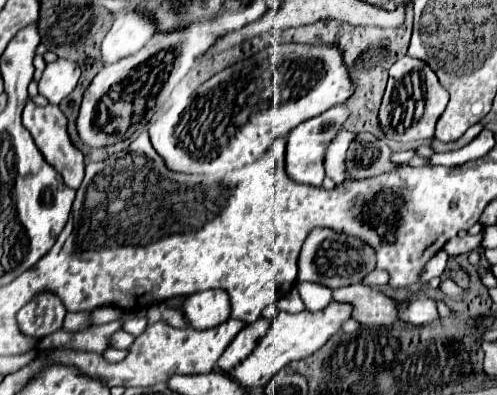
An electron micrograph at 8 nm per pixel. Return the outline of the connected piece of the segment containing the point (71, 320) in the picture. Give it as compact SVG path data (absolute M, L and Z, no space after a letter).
M68 312L64 320L64 328L70 332L82 332L88 330L90 324L90 312Z

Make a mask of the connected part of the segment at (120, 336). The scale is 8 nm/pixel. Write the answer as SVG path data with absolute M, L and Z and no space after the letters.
M118 330L118 332L110 338L110 346L112 346L112 348L118 348L118 350L130 350L132 342L134 342L134 336L128 334L128 332L124 332L124 330Z

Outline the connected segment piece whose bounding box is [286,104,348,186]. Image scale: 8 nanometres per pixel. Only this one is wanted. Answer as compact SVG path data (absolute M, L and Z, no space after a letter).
M340 104L336 108L326 110L324 114L316 116L316 118L310 118L310 120L302 122L300 126L296 126L290 132L290 138L288 138L290 146L286 146L286 172L294 182L310 184L310 186L322 186L322 180L324 180L324 166L322 166L324 150L326 150L328 142L336 136L336 132L340 130L340 126L346 118L348 118L348 110L346 110L346 106Z

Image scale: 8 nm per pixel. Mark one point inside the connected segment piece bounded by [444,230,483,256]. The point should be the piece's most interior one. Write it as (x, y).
(456, 246)

